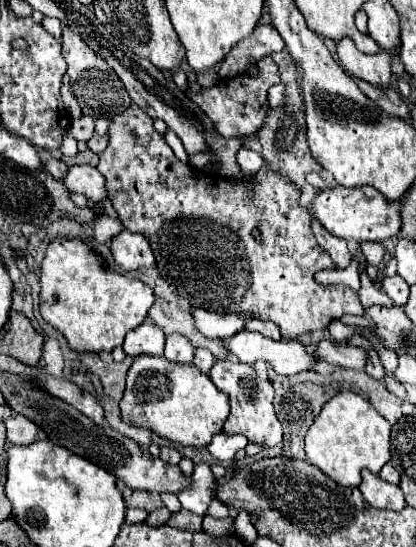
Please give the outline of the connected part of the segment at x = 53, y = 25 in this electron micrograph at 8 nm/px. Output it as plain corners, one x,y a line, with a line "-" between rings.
44,17
44,19
42,19
42,27
44,27
50,35
54,35
56,39
60,39
60,35
62,35
62,23
60,23
60,19

